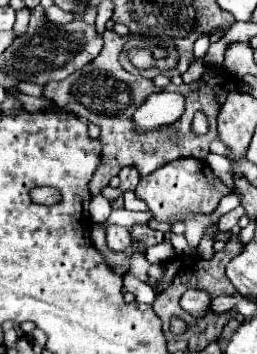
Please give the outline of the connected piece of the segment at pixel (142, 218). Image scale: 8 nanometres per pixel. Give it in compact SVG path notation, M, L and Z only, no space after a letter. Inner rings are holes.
M123 208L113 210L107 221L100 226L106 229L111 224L118 224L129 229L138 223L148 223L151 219L153 215L149 209L144 212L134 212Z

